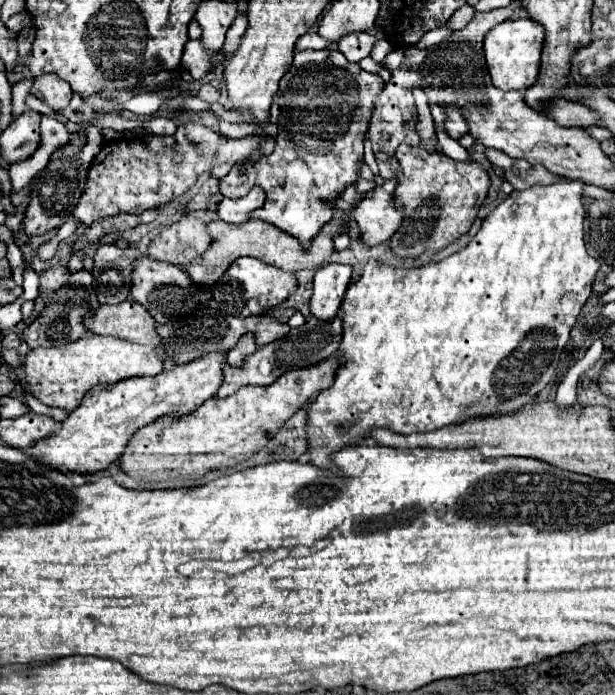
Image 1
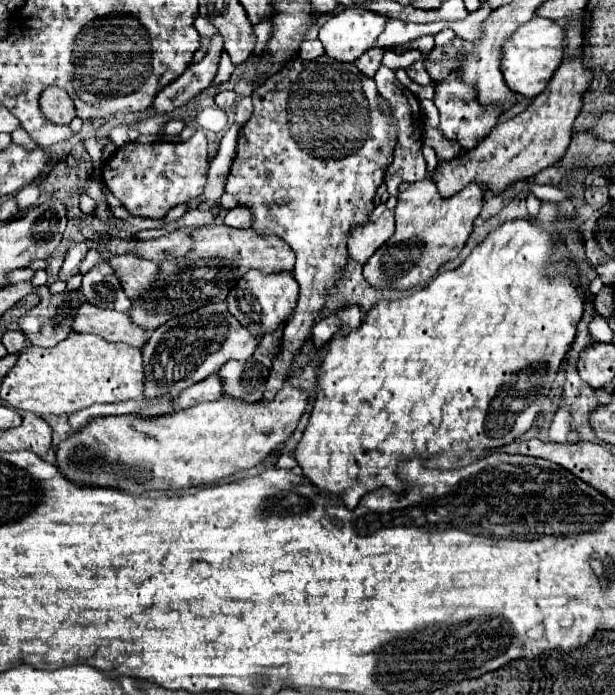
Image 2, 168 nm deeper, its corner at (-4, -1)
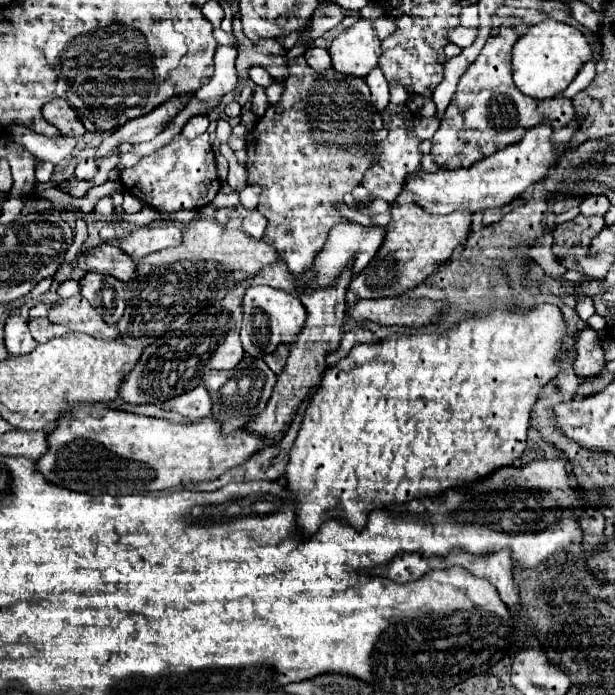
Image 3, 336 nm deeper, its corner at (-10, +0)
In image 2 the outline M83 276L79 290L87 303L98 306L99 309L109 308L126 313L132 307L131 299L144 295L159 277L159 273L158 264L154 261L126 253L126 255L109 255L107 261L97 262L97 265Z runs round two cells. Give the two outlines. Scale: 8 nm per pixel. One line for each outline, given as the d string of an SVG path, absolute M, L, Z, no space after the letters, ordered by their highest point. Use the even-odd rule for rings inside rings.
M133 253L109 255L107 262L117 274L124 294L130 299L144 295L159 277L158 264Z
M106 260L97 262L97 265L83 276L79 290L87 303L98 306L99 309L129 312L132 301L124 294L117 274L114 274Z

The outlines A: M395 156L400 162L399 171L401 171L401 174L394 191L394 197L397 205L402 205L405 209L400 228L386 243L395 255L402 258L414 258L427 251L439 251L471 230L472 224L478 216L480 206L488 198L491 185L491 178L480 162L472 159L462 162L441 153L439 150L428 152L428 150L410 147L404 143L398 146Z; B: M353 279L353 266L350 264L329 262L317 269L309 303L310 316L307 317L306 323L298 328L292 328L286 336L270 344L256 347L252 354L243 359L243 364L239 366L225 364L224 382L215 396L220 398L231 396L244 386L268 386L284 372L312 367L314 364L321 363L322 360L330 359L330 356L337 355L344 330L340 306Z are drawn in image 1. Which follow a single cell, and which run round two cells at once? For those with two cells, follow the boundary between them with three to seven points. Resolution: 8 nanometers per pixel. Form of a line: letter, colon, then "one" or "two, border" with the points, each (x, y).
A: one
B: two, border (339, 312), (328, 320), (310, 316)

